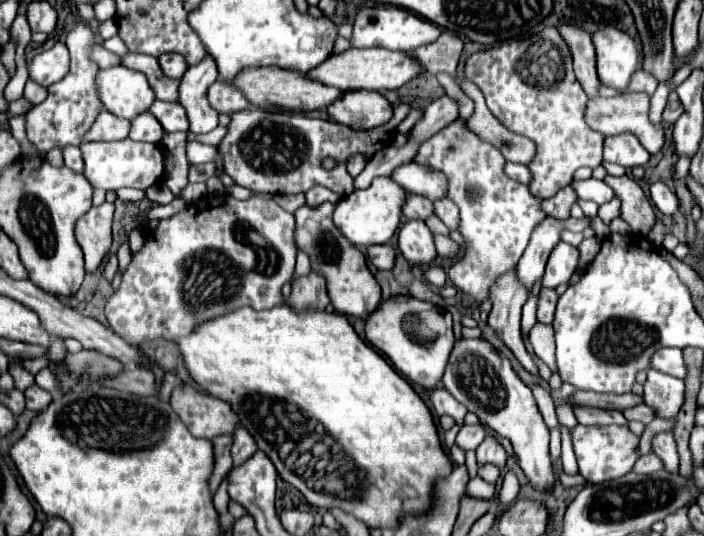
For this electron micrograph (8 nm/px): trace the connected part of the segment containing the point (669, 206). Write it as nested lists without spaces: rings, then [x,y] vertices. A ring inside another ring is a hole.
[[[664,182],[650,184],[650,198],[656,204],[656,208],[666,216],[672,216],[672,214],[676,214],[680,210],[680,198]]]

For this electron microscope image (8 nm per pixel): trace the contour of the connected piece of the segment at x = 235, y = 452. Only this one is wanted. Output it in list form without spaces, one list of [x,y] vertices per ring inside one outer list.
[[[238,426],[236,434],[234,434],[234,444],[232,444],[232,460],[234,460],[234,466],[244,464],[244,460],[248,460],[256,450],[258,448],[256,448],[254,438],[246,430],[242,430],[242,426]]]

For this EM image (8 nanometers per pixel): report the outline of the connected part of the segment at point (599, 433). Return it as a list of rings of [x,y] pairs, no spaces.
[[[578,424],[576,428],[572,428],[572,442],[578,458],[578,470],[592,484],[620,478],[632,472],[636,460],[640,458],[638,454],[640,436],[632,434],[628,426],[580,426]]]

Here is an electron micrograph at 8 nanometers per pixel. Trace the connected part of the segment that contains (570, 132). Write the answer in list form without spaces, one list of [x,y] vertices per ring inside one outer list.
[[[544,28],[542,32],[530,36],[528,40],[510,40],[501,42],[499,46],[489,47],[484,52],[476,52],[466,62],[466,78],[472,80],[486,98],[490,112],[512,132],[528,136],[536,142],[538,152],[534,162],[528,166],[532,172],[530,192],[538,198],[550,198],[564,186],[572,182],[572,176],[582,166],[600,166],[602,164],[602,144],[604,134],[592,130],[584,122],[584,110],[588,104],[588,96],[584,94],[580,82],[576,80],[572,68],[572,54],[562,34],[556,28]]]

